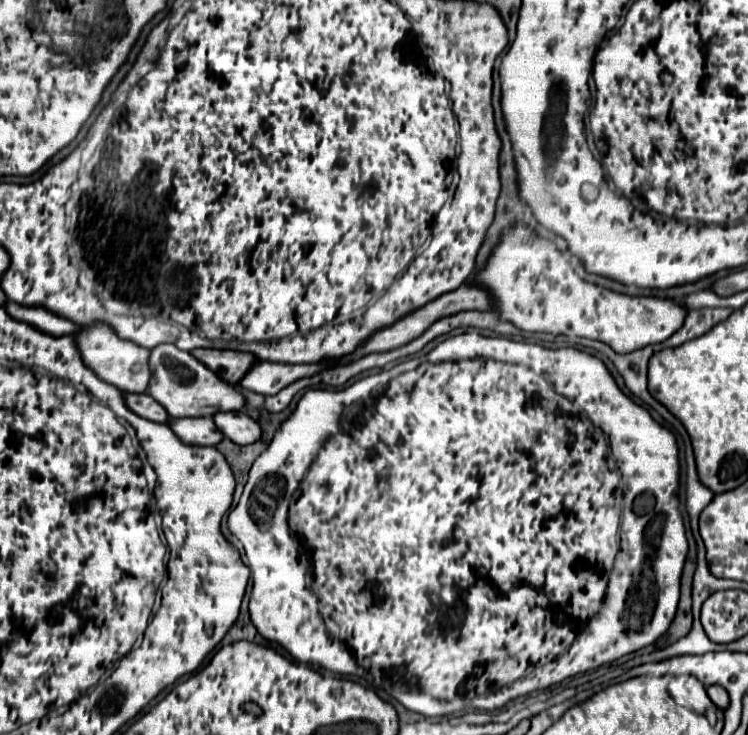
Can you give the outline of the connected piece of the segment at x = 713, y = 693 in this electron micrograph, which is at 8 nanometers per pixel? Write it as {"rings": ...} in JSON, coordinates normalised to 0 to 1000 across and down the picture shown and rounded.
{"rings":[[[951,932],[951,935],[945,937],[945,946],[951,948],[951,954],[953,954],[961,965],[972,965],[972,959],[975,959],[975,946],[972,946],[969,937],[964,937],[961,932]]]}

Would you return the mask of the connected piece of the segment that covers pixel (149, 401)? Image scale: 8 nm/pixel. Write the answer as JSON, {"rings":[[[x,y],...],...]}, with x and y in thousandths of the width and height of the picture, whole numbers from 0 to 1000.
{"rings":[[[164,535],[164,543],[167,543],[167,551],[186,567],[194,567],[210,576],[221,576],[226,570],[223,559],[197,535]]]}

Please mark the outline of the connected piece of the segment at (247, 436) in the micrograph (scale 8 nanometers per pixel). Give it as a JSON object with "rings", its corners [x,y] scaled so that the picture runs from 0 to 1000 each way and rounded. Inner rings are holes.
{"rings":[[[298,562],[285,565],[290,584],[317,605],[333,605],[349,595],[349,584],[344,573],[338,573],[328,562]]]}

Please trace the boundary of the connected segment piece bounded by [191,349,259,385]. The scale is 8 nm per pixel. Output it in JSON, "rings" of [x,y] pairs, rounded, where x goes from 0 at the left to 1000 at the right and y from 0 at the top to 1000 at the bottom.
{"rings":[[[261,475],[255,478],[271,497],[277,497],[290,513],[314,524],[333,507],[333,502],[346,491],[338,480],[325,478],[290,478],[290,475]]]}

